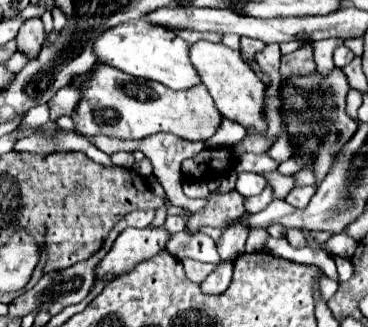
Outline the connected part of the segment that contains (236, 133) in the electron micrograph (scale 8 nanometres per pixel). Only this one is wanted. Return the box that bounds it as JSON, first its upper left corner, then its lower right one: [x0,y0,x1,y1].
[206,119,246,149]

